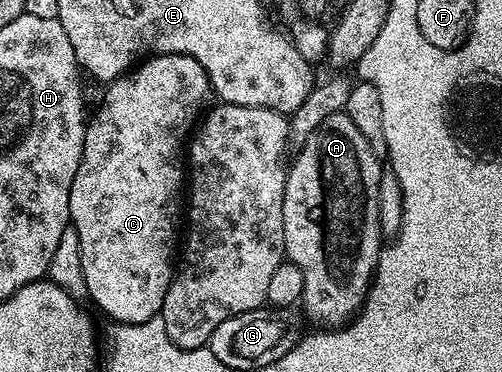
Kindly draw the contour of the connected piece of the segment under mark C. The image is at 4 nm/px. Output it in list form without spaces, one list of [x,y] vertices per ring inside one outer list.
[[[153,55],[144,58],[138,65],[132,67],[126,75],[120,75],[118,79],[106,84],[104,91],[107,92],[103,95],[103,104],[96,109],[92,119],[90,116],[87,123],[85,145],[81,153],[81,165],[77,169],[77,177],[73,177],[73,189],[69,193],[70,226],[74,227],[81,245],[81,269],[83,270],[83,280],[87,286],[86,298],[92,299],[115,323],[140,323],[141,321],[149,321],[162,312],[165,293],[173,278],[171,262],[174,259],[176,262],[177,259],[175,234],[181,231],[181,216],[185,211],[185,140],[192,134],[193,128],[204,110],[203,102],[206,101],[207,95],[209,99],[212,89],[205,69],[201,69],[201,65],[193,57],[188,55]]]

